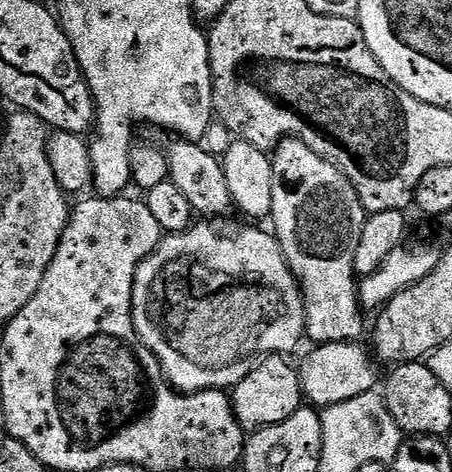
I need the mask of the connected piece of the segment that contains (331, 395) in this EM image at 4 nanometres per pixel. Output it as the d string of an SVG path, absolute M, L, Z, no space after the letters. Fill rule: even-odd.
M361 343L319 344L303 358L298 368L302 380L302 395L315 409L323 410L340 402L360 397L365 392L375 391L374 383L378 372L374 369L376 360L369 351L362 349Z

